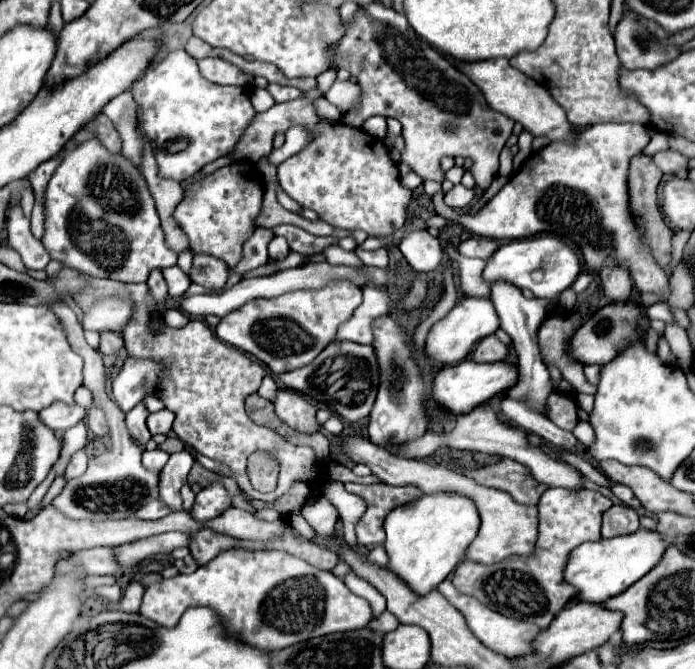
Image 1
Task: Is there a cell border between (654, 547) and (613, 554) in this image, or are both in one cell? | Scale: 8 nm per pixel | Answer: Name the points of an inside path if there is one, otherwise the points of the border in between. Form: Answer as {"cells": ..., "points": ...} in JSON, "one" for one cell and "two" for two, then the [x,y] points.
{"cells":"one","points":[[628,547]]}

